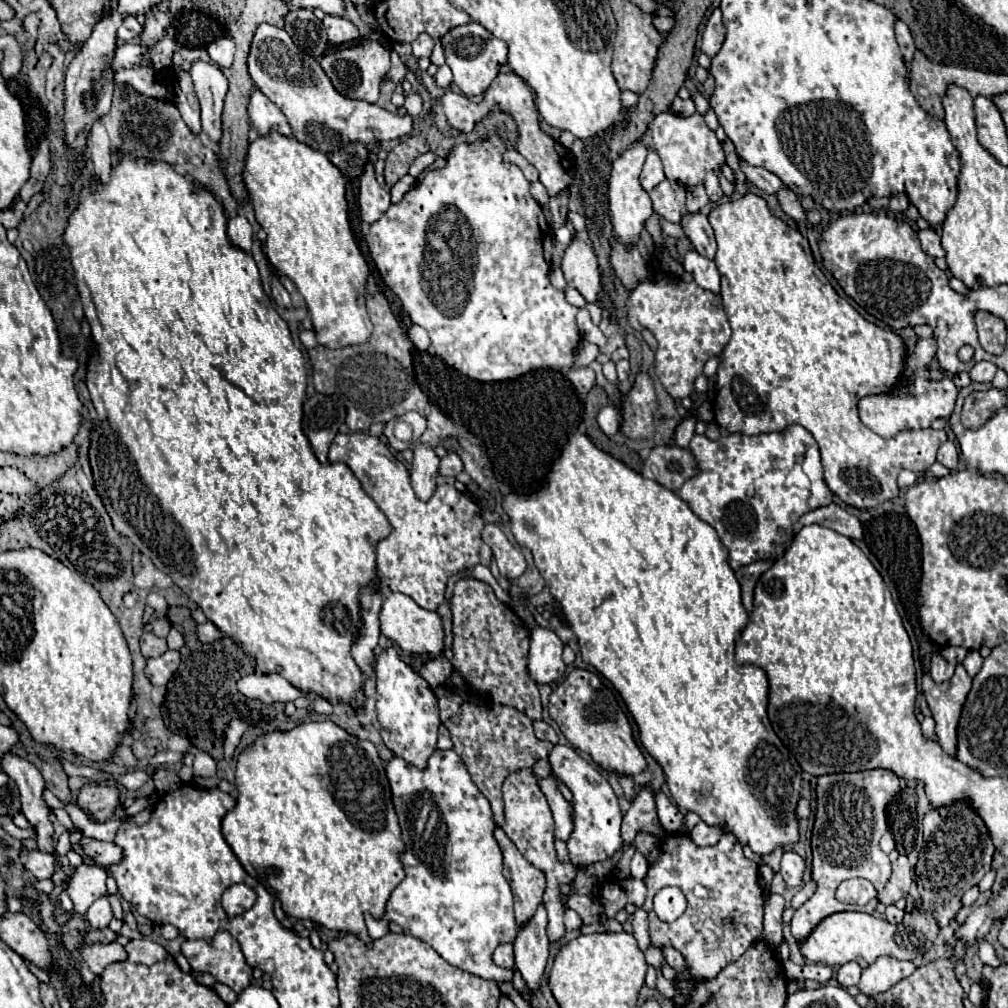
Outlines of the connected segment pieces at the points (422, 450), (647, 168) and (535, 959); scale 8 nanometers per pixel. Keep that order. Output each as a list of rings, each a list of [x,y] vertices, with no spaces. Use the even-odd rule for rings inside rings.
[[[418,445],[414,449],[410,477],[412,477],[412,489],[420,501],[428,501],[436,489],[438,463],[440,463],[440,457],[434,453],[434,449],[426,445]]]
[[[650,149],[646,163],[642,167],[642,173],[640,173],[640,185],[644,191],[652,191],[662,179],[664,179],[664,171],[662,171],[660,157],[656,155],[654,149]]]
[[[538,907],[534,917],[518,927],[518,935],[514,941],[514,957],[516,969],[522,973],[526,985],[534,991],[540,985],[540,979],[548,961],[548,937],[546,937],[546,909]]]

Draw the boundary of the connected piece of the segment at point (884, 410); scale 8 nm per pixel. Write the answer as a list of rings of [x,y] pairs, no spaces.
[[[918,339],[914,347],[908,347],[908,355],[904,357],[904,371],[900,383],[884,393],[884,395],[866,395],[858,401],[860,421],[878,433],[880,437],[894,437],[904,429],[924,429],[938,417],[950,417],[954,411],[958,389],[952,377],[944,377],[940,381],[930,379],[930,361],[936,355],[934,339]]]

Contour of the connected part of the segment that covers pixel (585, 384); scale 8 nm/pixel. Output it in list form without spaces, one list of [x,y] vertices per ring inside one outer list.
[[[582,367],[582,369],[570,369],[568,379],[572,381],[572,385],[576,387],[576,391],[580,395],[586,395],[594,387],[596,375],[594,375],[594,371],[590,367]]]

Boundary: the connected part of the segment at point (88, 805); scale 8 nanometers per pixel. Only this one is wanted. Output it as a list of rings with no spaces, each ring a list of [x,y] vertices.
[[[88,783],[78,793],[78,807],[86,811],[86,815],[96,823],[108,821],[118,805],[120,805],[120,791],[118,787],[112,785]]]

